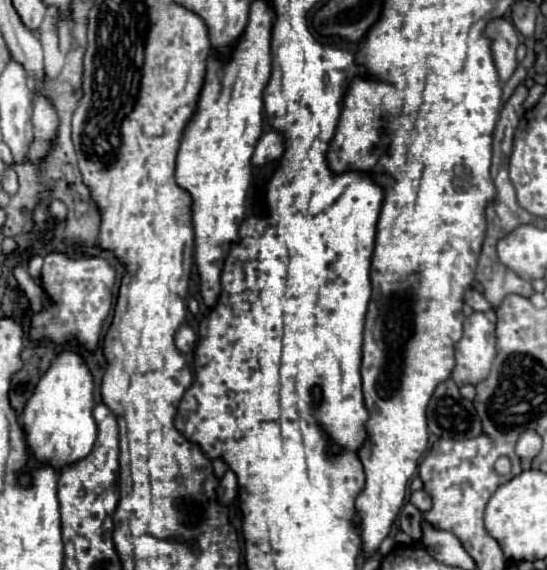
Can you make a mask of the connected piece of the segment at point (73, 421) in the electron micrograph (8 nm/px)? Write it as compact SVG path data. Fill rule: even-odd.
M62 350L50 368L44 372L36 384L34 394L22 410L22 424L26 430L28 450L32 454L30 466L38 468L42 462L52 464L56 470L68 466L90 454L96 442L96 420L92 416L94 408L94 382L92 372L82 354L74 350Z

